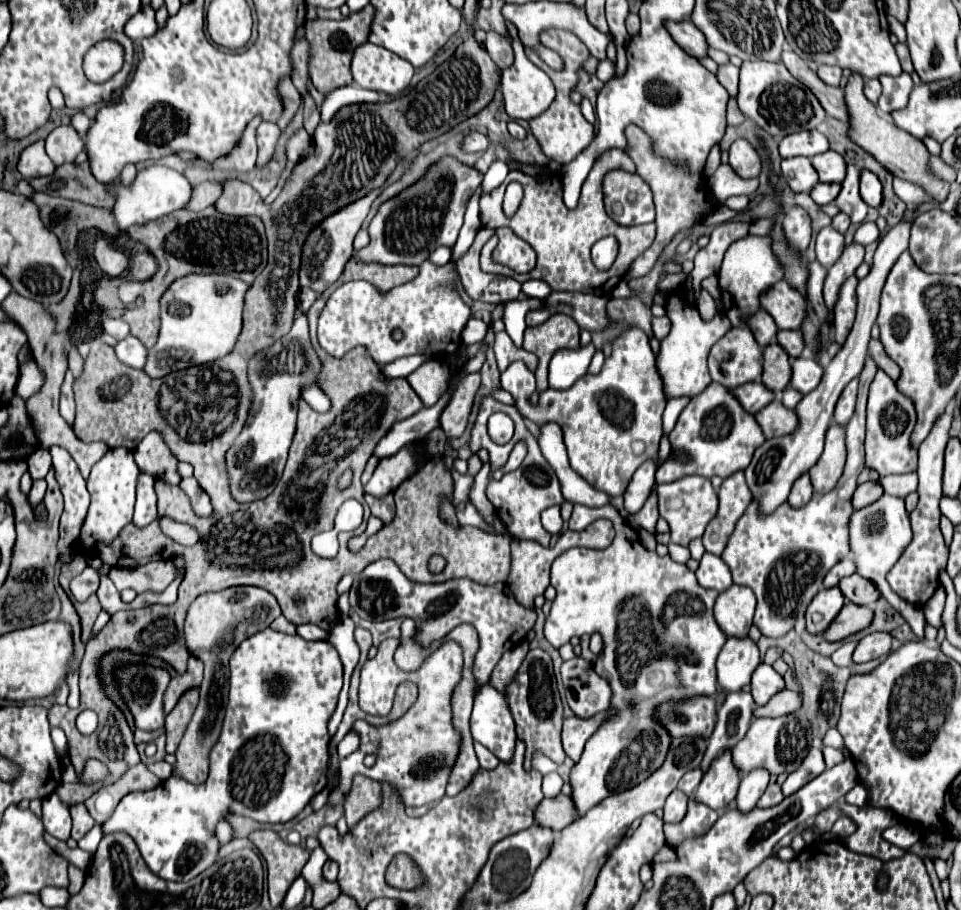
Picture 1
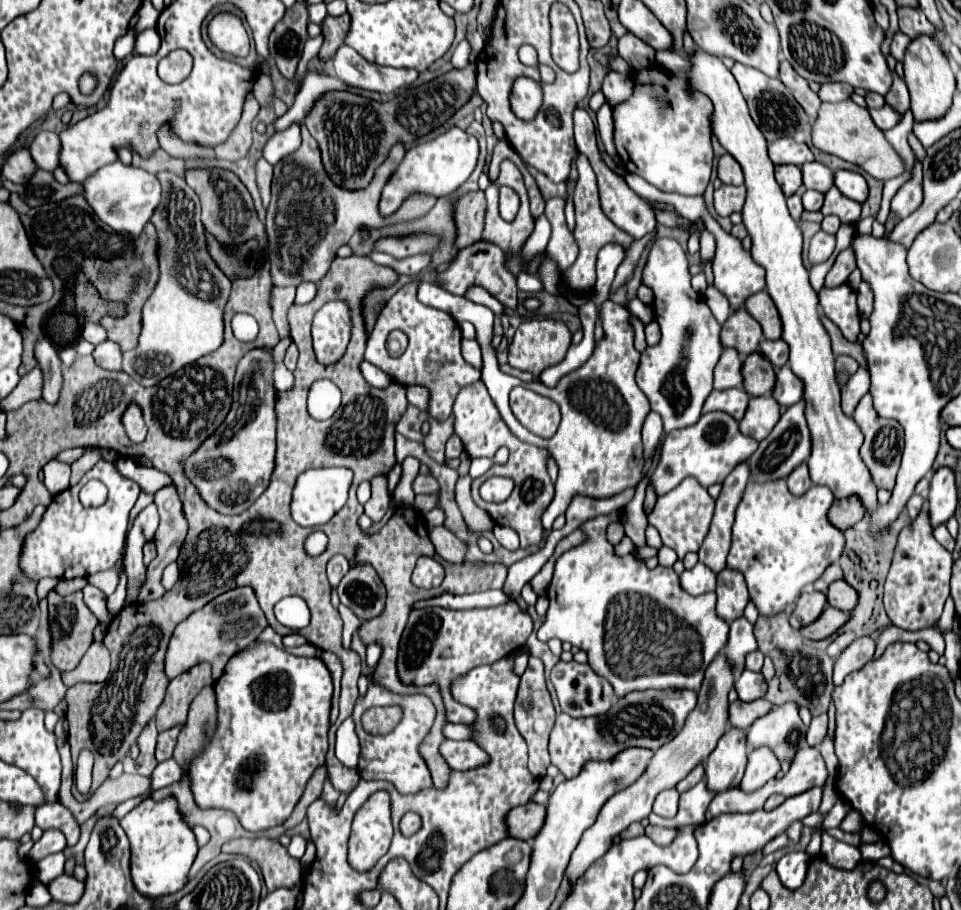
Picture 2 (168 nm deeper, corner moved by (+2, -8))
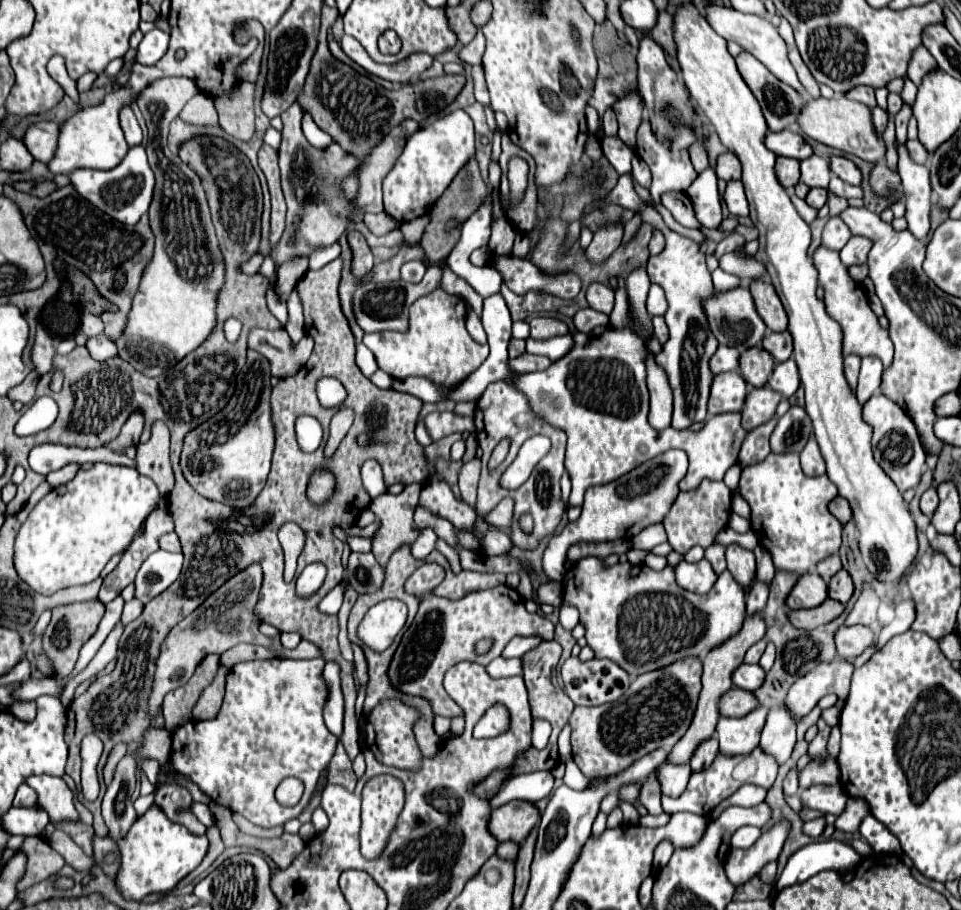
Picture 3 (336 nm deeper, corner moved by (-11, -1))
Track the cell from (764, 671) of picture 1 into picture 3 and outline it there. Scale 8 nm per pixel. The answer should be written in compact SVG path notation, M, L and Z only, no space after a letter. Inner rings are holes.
M743 663L735 673L733 673L733 685L745 691L755 691L757 687L761 687L761 683L765 681L765 669L761 665L747 665Z

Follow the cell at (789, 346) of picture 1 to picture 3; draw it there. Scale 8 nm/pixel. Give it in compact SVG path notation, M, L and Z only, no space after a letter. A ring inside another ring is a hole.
M767 331L763 339L763 347L773 355L777 363L781 363L793 355L793 337L789 335L789 331L783 331L783 333Z

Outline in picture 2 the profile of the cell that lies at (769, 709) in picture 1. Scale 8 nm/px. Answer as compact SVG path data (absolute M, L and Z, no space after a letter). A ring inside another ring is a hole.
M758 698L754 702L742 702L742 700L736 700L736 702L730 702L728 704L728 722L734 726L734 728L742 728L746 730L756 718L768 714L768 710L772 708L772 704L764 698Z

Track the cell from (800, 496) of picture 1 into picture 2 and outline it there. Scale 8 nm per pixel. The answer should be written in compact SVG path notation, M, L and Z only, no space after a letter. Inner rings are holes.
M802 462L800 466L796 466L796 470L790 472L790 476L786 478L786 482L788 482L788 488L792 490L792 494L796 494L796 496L804 494L812 486L812 480L808 476L806 462Z

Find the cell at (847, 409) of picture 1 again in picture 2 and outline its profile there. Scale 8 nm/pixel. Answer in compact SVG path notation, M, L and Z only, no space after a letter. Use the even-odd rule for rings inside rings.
M858 368L858 372L854 376L850 376L850 380L842 386L842 410L844 414L852 416L856 404L860 402L860 398L870 390L870 374L866 368Z

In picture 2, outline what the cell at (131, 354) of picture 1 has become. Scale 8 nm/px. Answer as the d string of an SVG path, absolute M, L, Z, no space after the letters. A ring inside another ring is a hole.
M104 340L98 346L94 346L92 356L94 356L94 360L96 360L96 364L100 368L106 368L106 370L122 370L122 352L110 340Z

